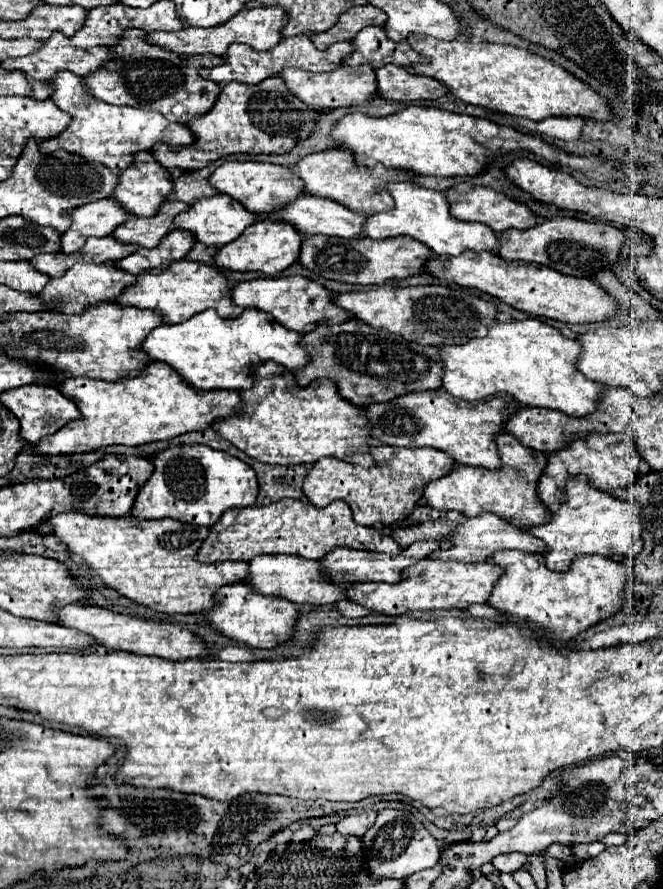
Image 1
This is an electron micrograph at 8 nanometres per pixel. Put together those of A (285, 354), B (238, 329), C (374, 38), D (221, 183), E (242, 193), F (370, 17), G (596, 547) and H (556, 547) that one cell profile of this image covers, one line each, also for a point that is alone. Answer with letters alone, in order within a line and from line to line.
A B
C
D E
F
G H

